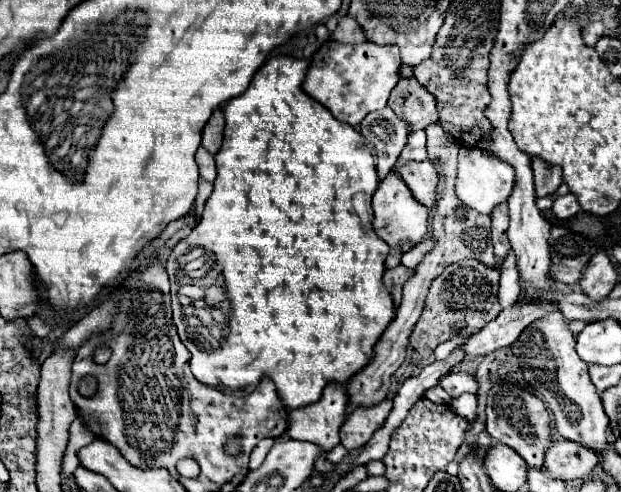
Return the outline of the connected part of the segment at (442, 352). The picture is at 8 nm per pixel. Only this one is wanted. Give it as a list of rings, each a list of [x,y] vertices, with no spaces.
[[[458,337],[456,339],[453,339],[452,341],[447,341],[444,342],[440,345],[438,345],[436,347],[436,349],[434,350],[434,356],[436,360],[443,360],[445,358],[447,358],[447,356],[449,356],[449,354],[451,354],[451,350],[453,350],[453,348],[455,348],[455,346],[459,346],[463,343],[466,342],[467,338],[461,338]]]

